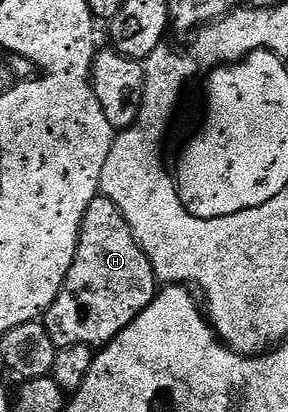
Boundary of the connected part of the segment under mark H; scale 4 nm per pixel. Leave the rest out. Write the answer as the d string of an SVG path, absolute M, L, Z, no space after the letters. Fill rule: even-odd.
M98 195L82 219L76 258L62 291L44 314L42 323L57 350L71 345L103 347L150 307L157 292L154 267L136 242L122 211L108 197Z

